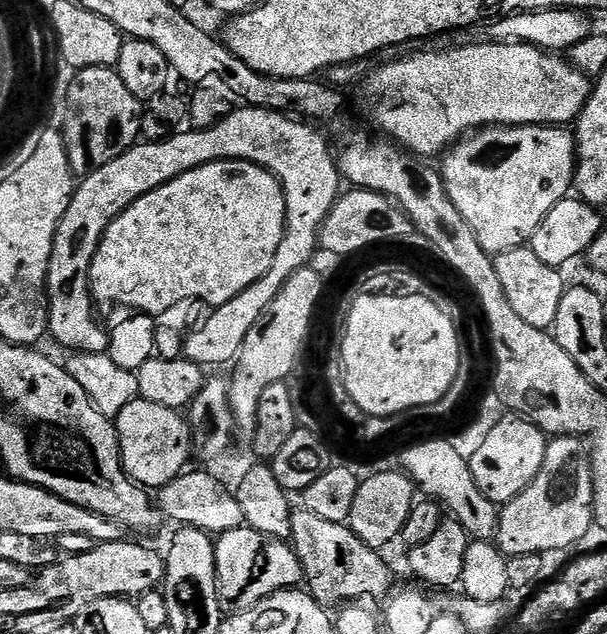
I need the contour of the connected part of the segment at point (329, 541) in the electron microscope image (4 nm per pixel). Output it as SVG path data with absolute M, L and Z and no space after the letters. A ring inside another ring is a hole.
M298 508L290 516L289 541L302 565L302 577L308 593L323 608L331 608L337 602L354 604L366 600L362 598L381 599L389 595L395 585L382 554L358 538L349 525L320 520L320 516L312 516L312 512Z

